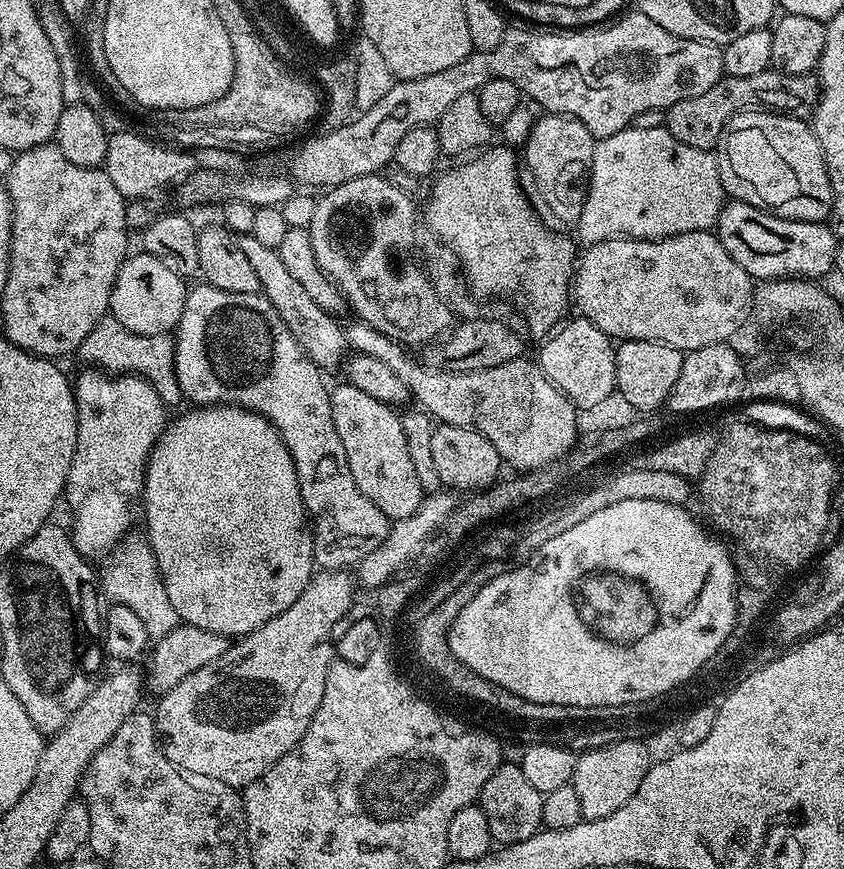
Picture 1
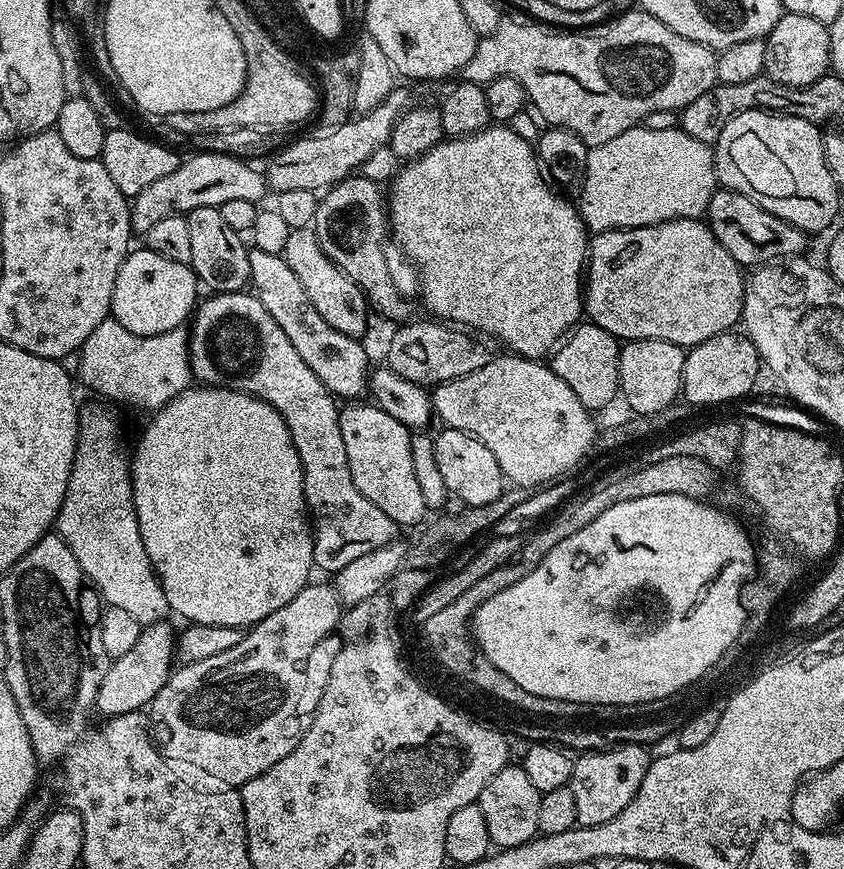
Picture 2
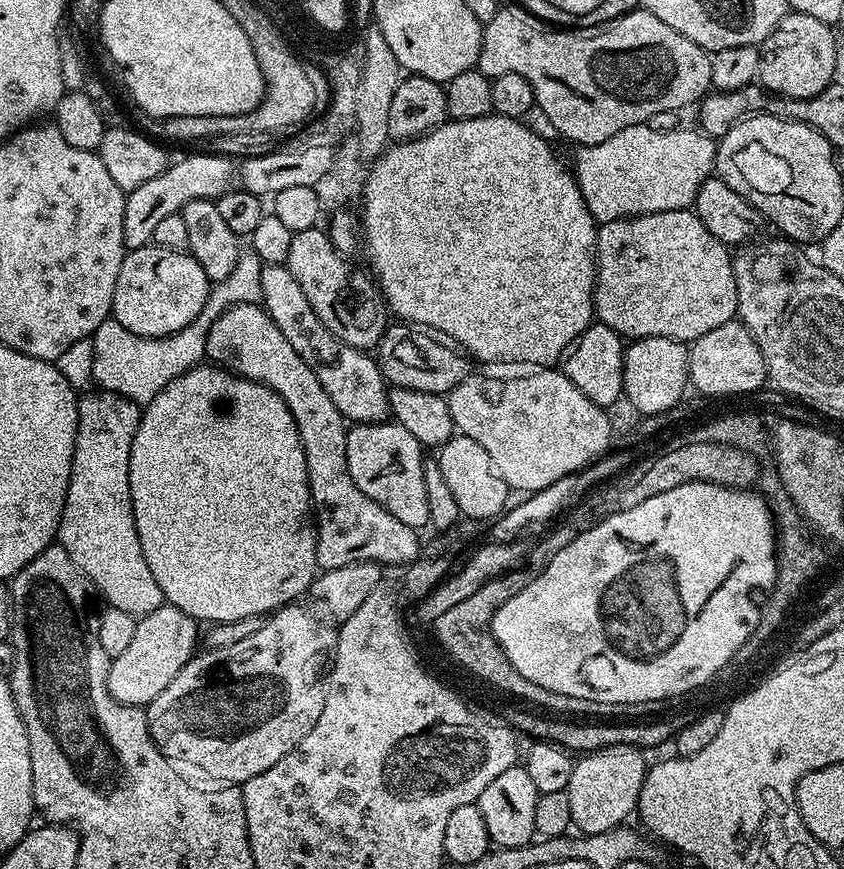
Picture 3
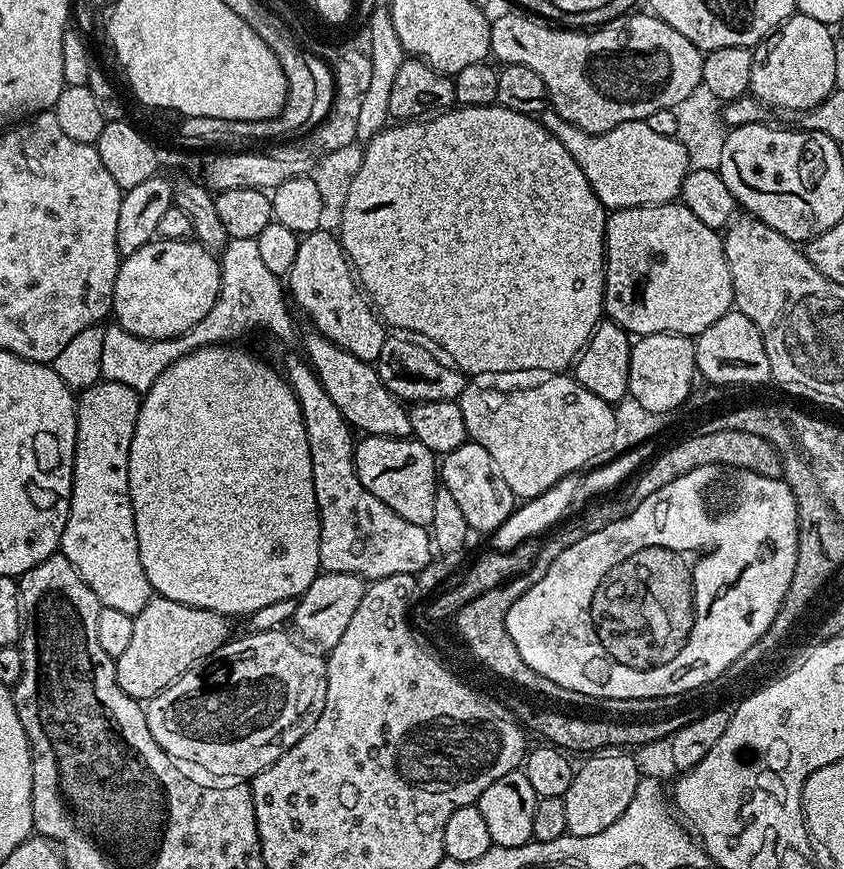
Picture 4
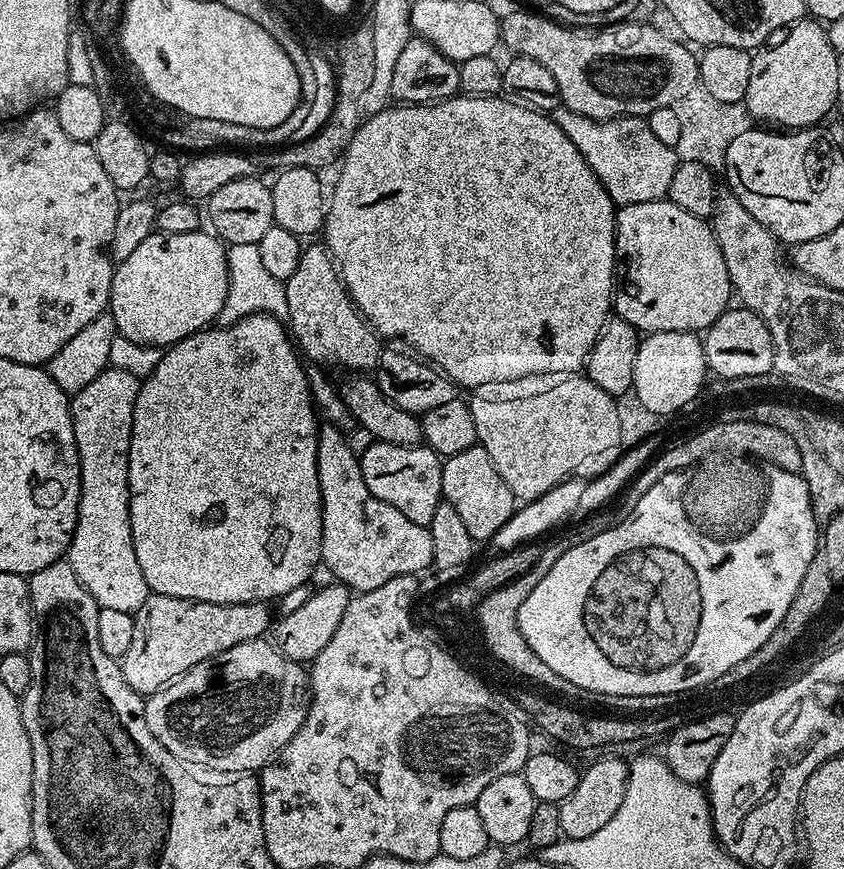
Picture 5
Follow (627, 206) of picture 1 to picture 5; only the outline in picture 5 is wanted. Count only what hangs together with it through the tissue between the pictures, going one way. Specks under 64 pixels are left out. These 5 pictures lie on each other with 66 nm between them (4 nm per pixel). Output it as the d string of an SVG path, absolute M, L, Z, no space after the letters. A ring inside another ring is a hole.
M563 106L551 109L550 115L554 123L562 126L566 138L578 146L582 158L586 158L613 204L650 202L667 197L670 178L674 178L678 163L676 149L654 138L654 130L650 130L647 119L620 116L616 120L591 120Z

